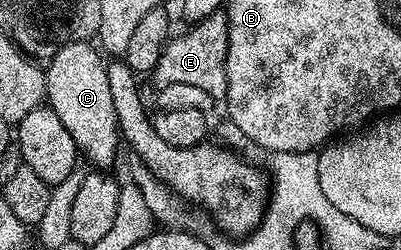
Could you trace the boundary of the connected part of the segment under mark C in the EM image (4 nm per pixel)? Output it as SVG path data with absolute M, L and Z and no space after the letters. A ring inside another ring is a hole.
M84 42L64 45L55 55L50 56L44 67L46 103L56 113L56 117L60 117L60 121L64 121L64 129L68 129L68 133L72 133L72 141L78 146L81 158L83 160L91 159L98 166L95 168L98 169L110 169L114 158L118 155L118 147L120 148L118 118L116 108L112 106L112 92L108 86L106 65L107 60L100 54L99 48L89 42Z

